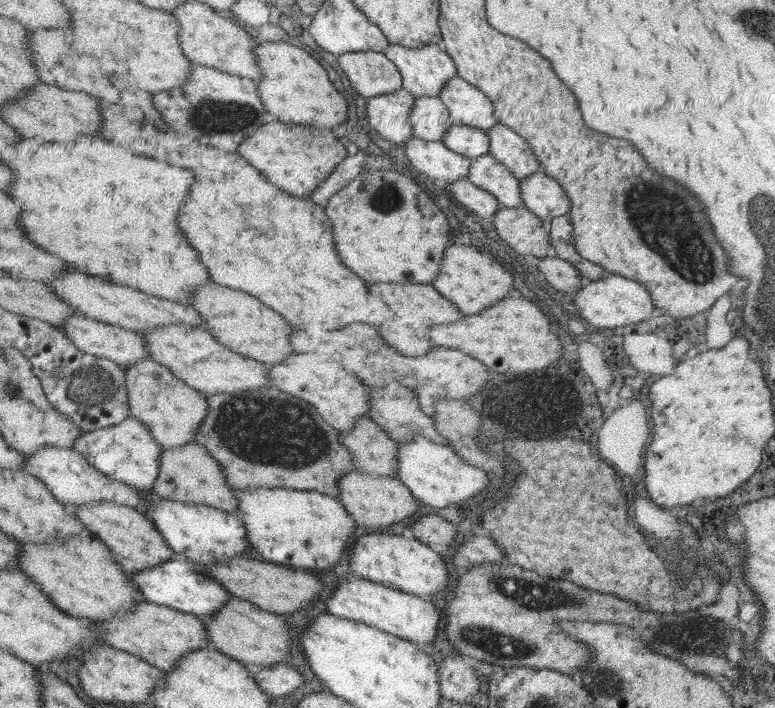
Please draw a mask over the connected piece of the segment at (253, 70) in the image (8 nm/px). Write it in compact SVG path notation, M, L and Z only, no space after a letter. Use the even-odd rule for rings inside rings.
M182 2L170 12L180 24L178 33L180 47L191 64L211 67L230 75L252 79L254 82L262 77L252 51L258 46L261 34L242 26L230 15L219 16L209 5L200 2Z

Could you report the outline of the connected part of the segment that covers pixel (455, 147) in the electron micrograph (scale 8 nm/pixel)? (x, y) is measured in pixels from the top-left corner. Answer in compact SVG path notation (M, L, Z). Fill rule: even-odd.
M451 125L441 142L445 148L473 160L489 151L489 138L480 129L465 125Z

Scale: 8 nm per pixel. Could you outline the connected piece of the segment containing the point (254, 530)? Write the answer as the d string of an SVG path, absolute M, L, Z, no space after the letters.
M277 487L239 488L234 489L239 518L246 528L246 537L250 544L252 557L289 568L304 568L311 572L330 569L336 562L341 562L345 545L349 548L355 521L346 514L346 510L337 497L327 496L317 491L283 489Z

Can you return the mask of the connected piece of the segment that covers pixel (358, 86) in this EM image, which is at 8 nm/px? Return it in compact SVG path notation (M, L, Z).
M383 52L343 53L337 58L351 86L363 96L363 100L387 94L402 88L397 67Z

